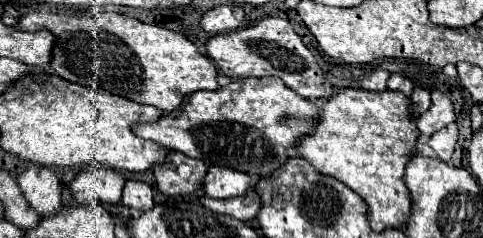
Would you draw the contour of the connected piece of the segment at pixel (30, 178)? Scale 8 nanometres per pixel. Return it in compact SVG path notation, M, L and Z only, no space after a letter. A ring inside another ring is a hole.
M30 167L18 175L18 185L38 215L48 217L62 209L62 187L54 171L46 167Z

